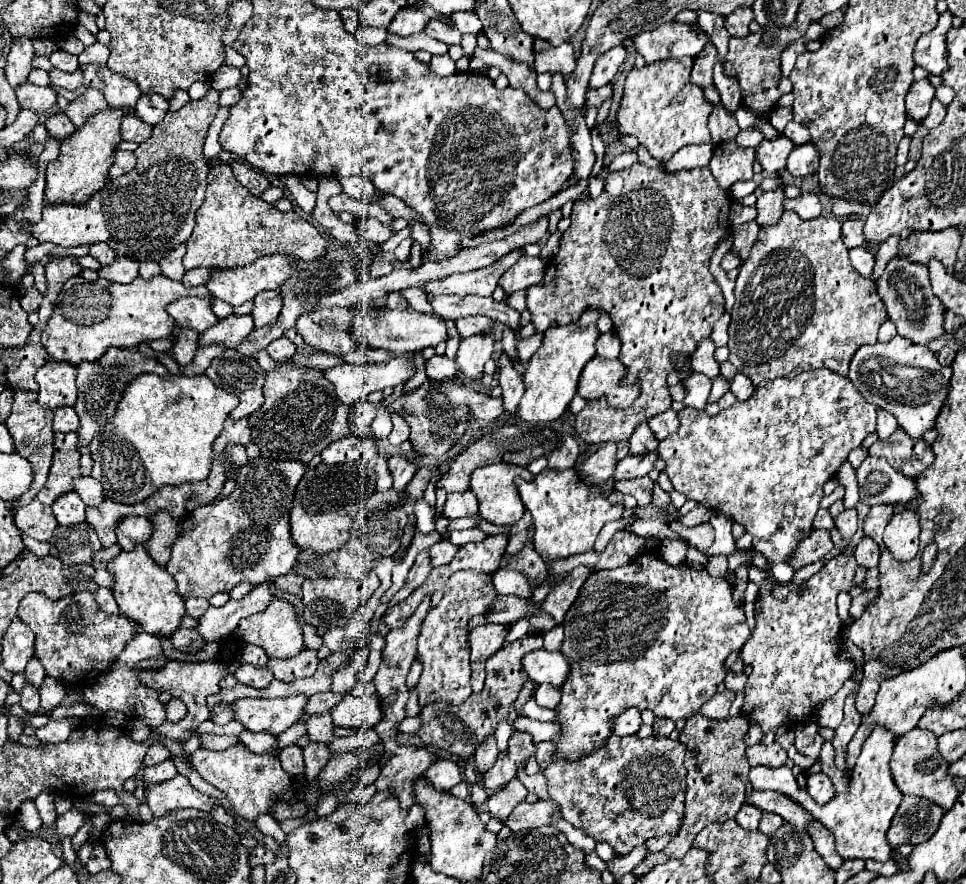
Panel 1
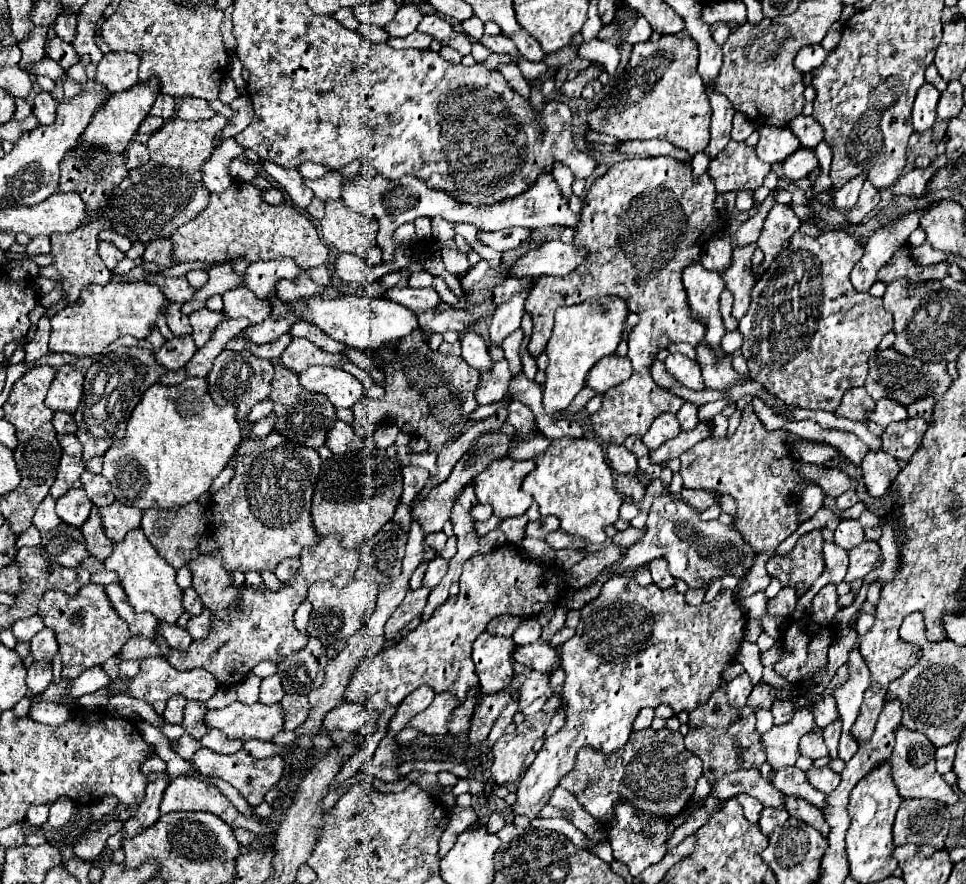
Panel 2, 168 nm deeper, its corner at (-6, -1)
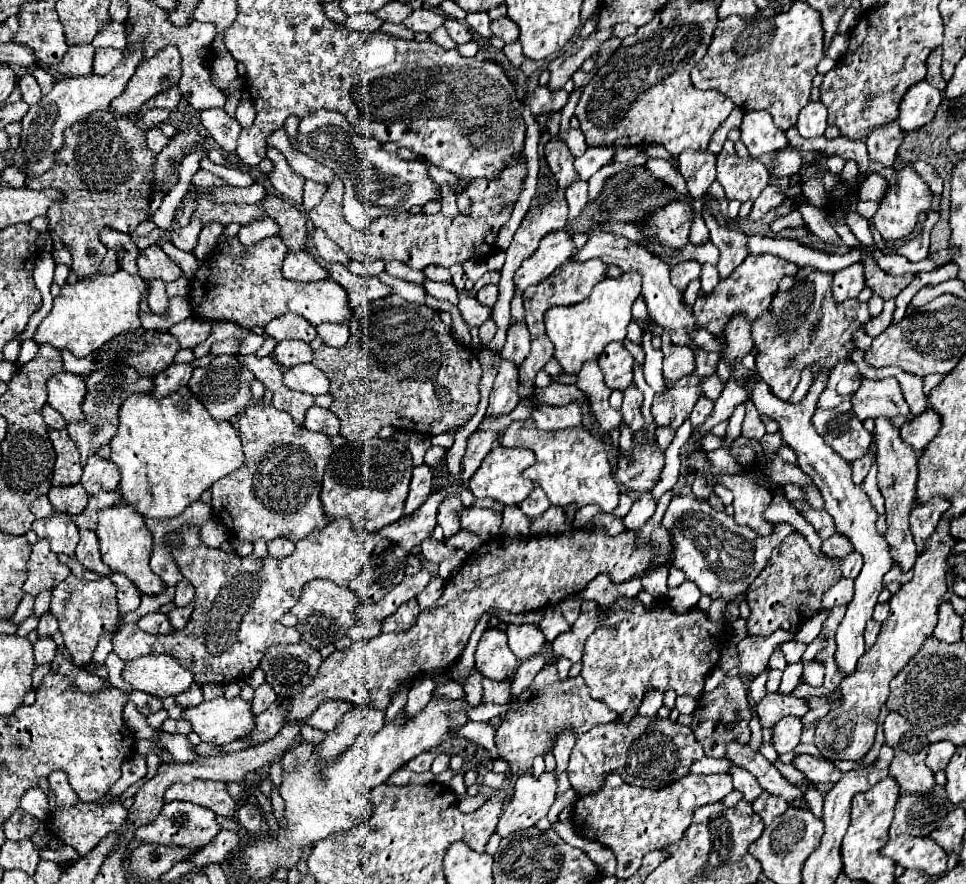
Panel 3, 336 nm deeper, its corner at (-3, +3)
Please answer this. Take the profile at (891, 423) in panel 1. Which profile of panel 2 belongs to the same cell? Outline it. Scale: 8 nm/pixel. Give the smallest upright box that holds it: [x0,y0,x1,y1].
[866,399,908,427]

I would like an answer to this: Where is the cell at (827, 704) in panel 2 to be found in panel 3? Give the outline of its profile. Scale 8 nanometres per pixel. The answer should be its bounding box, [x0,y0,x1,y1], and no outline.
[757,693,809,729]

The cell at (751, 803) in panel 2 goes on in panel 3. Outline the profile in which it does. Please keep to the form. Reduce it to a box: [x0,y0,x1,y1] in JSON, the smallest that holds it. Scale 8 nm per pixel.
[729,765,763,803]

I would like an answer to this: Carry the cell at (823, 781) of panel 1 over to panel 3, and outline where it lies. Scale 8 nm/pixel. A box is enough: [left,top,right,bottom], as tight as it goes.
[793,755,841,783]

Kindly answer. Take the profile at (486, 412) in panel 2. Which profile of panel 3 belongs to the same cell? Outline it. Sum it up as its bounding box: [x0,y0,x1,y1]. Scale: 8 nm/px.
[431,432,455,449]

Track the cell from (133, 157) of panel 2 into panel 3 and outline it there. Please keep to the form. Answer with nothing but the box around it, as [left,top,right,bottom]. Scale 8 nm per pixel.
[145,127,169,155]

